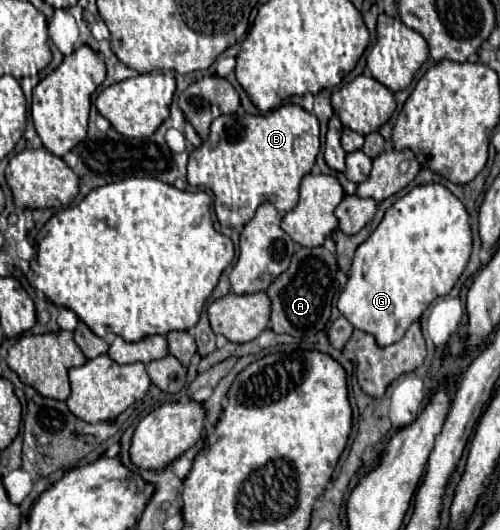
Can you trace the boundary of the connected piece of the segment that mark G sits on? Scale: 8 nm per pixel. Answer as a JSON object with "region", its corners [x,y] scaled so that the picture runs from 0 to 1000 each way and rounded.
{"region":[[[884,345],[836,349],[768,402],[768,413],[752,436],[712,470],[696,534],[676,564],[676,583],[712,621],[748,632],[760,655],[784,651],[808,636],[820,609],[836,606],[872,560],[896,557],[904,549],[940,489],[940,474],[944,432],[928,383]]]}

